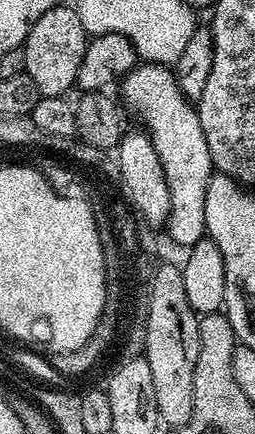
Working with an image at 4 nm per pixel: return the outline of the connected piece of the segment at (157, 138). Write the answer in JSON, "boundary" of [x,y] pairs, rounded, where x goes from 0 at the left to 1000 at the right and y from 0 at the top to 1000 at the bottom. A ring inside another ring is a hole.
{"boundary":[[[545,143],[498,173],[478,175],[471,203],[478,200],[475,235],[494,235],[490,253],[541,265],[553,290],[588,313],[596,334],[627,362],[627,380],[643,389],[659,417],[659,445],[675,454],[675,482],[643,525],[647,539],[667,539],[682,560],[702,560],[714,574],[741,574],[769,565],[808,541],[808,512],[800,509],[800,445],[816,445],[816,417],[843,401],[839,373],[816,353],[816,325],[800,325],[800,297],[784,297],[776,276],[776,249],[706,205],[678,161],[631,145]]]}

